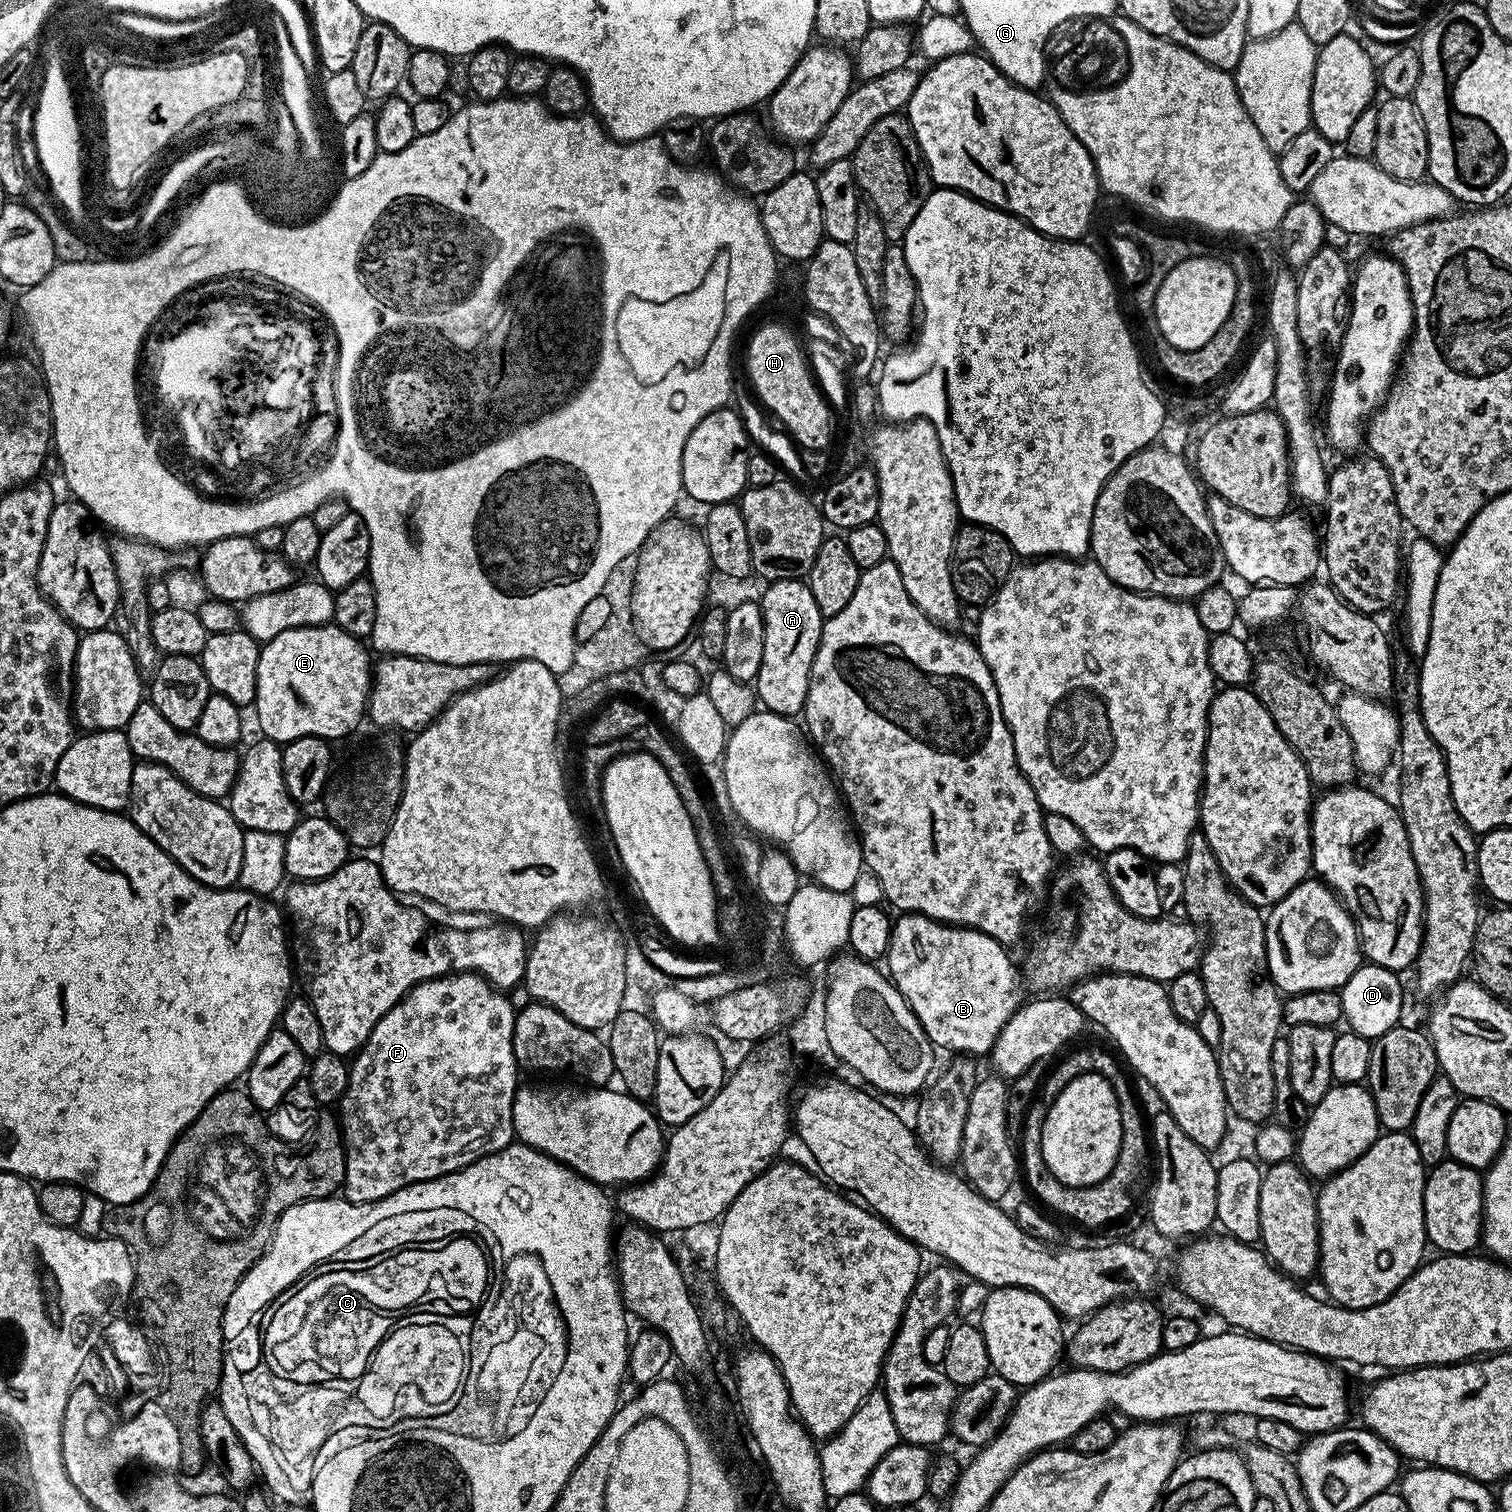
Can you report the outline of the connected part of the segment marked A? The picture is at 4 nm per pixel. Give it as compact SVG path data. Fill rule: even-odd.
M773 580L765 588L768 589L765 590L764 600L761 599L759 605L766 626L766 647L762 650L762 666L754 681L755 699L767 711L779 716L796 718L804 711L814 654L820 645L822 617L818 610L818 602L814 602L814 594L810 594L804 580Z

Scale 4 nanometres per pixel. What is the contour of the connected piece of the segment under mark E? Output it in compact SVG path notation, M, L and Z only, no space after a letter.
M319 624L286 630L267 641L260 649L258 682L256 683L256 720L265 737L283 746L303 736L321 736L335 742L348 736L356 723L366 716L368 689L372 686L373 661L368 661L369 649L361 640L346 634L337 624Z

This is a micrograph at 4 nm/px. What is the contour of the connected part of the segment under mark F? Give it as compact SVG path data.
M454 972L446 976L438 976L435 980L424 980L416 984L398 1003L388 1011L374 1026L368 1041L355 1053L350 1064L350 1082L346 1086L346 1094L341 1098L338 1111L338 1123L344 1137L344 1157L346 1158L346 1174L342 1185L342 1196L350 1203L374 1203L384 1199L414 1182L426 1182L439 1176L449 1175L460 1168L470 1166L484 1156L502 1151L513 1143L512 1107L518 1081L516 1072L518 1065L514 1058L514 1022L517 1009L507 1000L501 989L492 987L483 976L471 972Z

